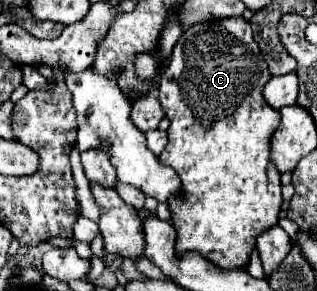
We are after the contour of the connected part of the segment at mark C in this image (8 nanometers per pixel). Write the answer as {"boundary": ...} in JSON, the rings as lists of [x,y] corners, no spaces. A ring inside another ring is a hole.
{"boundary":[[[243,17],[217,19],[217,23],[199,23],[197,27],[191,27],[187,33],[183,33],[181,41],[175,43],[173,53],[171,53],[171,57],[169,57],[165,69],[161,71],[161,77],[159,77],[159,101],[161,101],[161,107],[163,107],[165,115],[167,115],[167,119],[171,121],[171,125],[167,129],[169,143],[167,143],[165,151],[159,155],[159,163],[167,165],[167,167],[173,167],[175,173],[179,175],[179,179],[181,179],[181,195],[169,197],[169,203],[167,203],[169,213],[171,213],[171,223],[173,223],[173,227],[177,231],[175,251],[177,251],[179,257],[183,253],[187,253],[187,251],[195,251],[195,253],[199,253],[201,257],[205,257],[207,261],[211,261],[213,265],[225,269],[225,271],[243,269],[249,263],[249,257],[251,257],[251,251],[255,249],[257,237],[277,225],[281,203],[283,203],[283,199],[281,199],[281,181],[279,181],[281,173],[277,171],[277,167],[273,167],[273,163],[269,159],[269,143],[271,143],[273,131],[281,123],[281,115],[279,115],[279,111],[271,109],[263,101],[263,87],[265,87],[265,83],[269,79],[271,79],[271,73],[267,69],[267,63],[261,59],[261,51],[259,51],[257,43],[253,41],[249,21],[245,21]]]}

